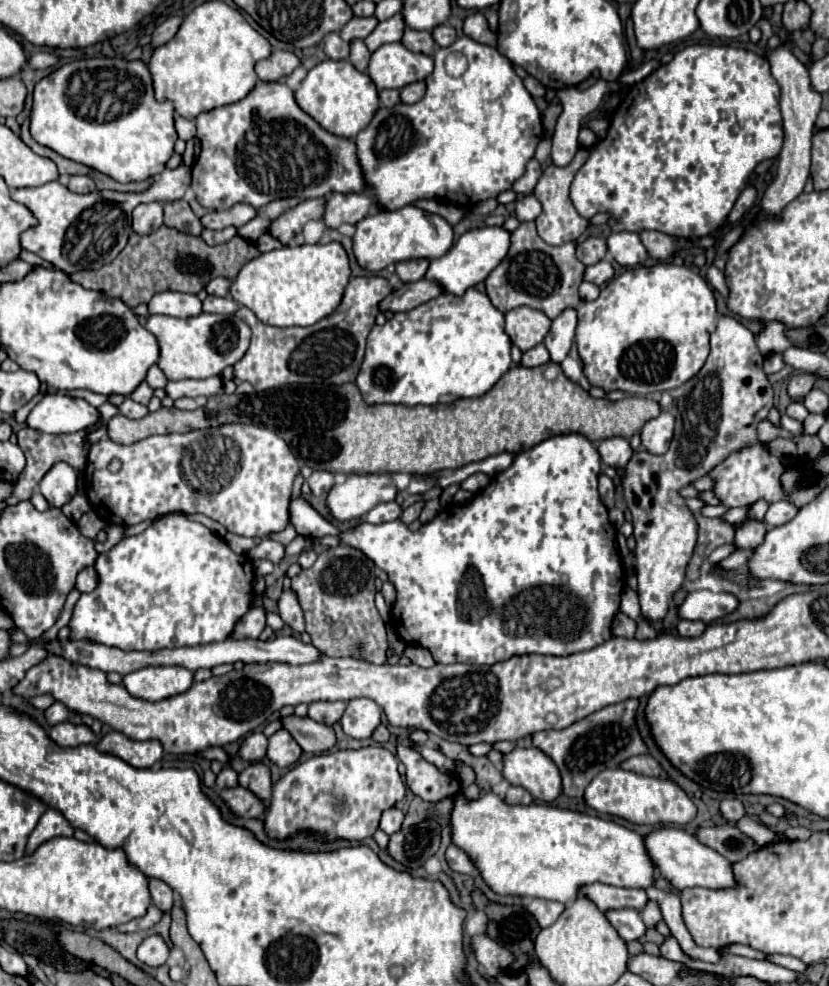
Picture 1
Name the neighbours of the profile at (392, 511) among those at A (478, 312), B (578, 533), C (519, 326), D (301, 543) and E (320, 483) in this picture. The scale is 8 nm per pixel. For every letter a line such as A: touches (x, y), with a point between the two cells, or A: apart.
A: apart
B: touches (378, 523)
C: apart
D: apart
E: apart

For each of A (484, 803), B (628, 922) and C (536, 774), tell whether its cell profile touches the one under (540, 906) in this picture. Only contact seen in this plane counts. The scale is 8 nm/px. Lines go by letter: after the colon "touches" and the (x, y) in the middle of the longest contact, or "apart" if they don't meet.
A: touches (547, 899)
B: apart
C: apart

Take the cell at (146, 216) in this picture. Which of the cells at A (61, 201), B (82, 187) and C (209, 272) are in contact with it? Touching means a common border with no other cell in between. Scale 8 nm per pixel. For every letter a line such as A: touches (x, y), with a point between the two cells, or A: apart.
A: touches (137, 205)
B: apart
C: touches (147, 234)

